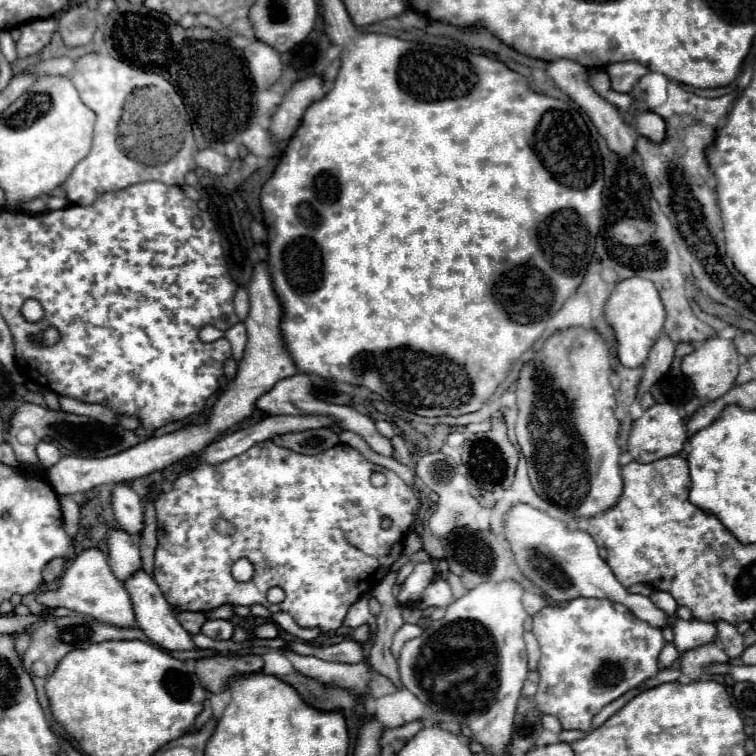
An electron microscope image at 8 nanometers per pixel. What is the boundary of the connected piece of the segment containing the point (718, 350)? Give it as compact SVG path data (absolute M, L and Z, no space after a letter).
M715 335L715 337L705 339L701 347L697 347L693 353L683 357L681 371L683 371L683 375L687 375L691 379L699 401L707 403L711 399L717 399L719 395L725 395L735 385L735 377L739 371L739 353L735 351L733 341Z

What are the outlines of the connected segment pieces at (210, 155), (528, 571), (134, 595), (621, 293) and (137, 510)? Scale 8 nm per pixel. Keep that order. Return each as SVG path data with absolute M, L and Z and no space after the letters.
M203 149L195 155L195 161L201 169L207 169L213 175L225 175L229 171L229 159L215 149Z
M515 505L505 515L505 537L515 553L517 565L523 571L523 575L539 587L551 601L571 601L577 597L601 597L611 599L615 603L623 603L633 615L649 623L651 627L663 629L665 625L673 629L673 645L683 655L689 649L697 649L705 643L711 643L717 639L717 629L713 623L699 621L699 619L679 619L665 615L649 597L643 595L631 595L627 589L615 579L613 571L607 567L607 563L597 553L597 543L587 535L585 531L569 531L563 521L551 517L549 513L543 513L539 509L533 509L529 505Z
M143 569L135 571L129 579L125 579L125 589L133 601L135 607L135 617L137 617L137 627L143 629L143 633L159 647L167 649L167 651L175 651L175 649L197 649L197 645L191 639L191 633L183 629L183 625L175 619L175 613L171 611L169 603L165 601L163 593L159 591L157 583L151 579L151 575L147 575Z
M629 277L619 281L605 305L605 319L615 331L617 339L617 357L625 367L641 367L647 361L649 349L653 347L655 339L663 333L665 309L659 299L655 285L641 277Z
M115 485L111 491L111 507L119 527L131 535L139 535L143 529L143 501L129 485Z

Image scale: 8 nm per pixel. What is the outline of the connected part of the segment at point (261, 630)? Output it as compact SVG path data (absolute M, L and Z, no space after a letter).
M267 621L267 623L263 623L263 625L259 625L255 629L255 637L259 637L259 639L275 639L277 637L277 627Z

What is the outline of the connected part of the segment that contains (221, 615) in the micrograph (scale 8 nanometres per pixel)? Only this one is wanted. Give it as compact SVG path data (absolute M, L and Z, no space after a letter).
M222 605L205 613L207 619L226 619L231 620L234 615L233 607L231 605Z

